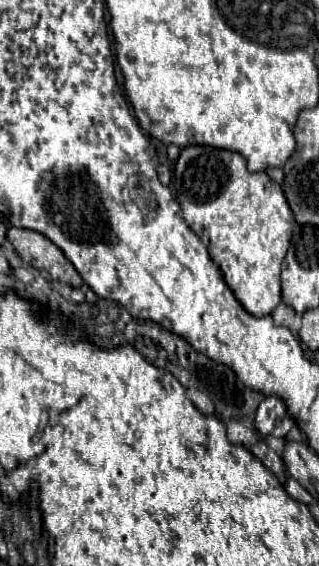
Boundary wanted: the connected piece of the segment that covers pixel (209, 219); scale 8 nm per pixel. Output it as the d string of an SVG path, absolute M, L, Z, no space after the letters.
M207 145L181 149L173 183L185 223L207 245L239 303L255 317L269 315L281 303L281 263L295 225L283 187L265 171L249 173L239 153Z

